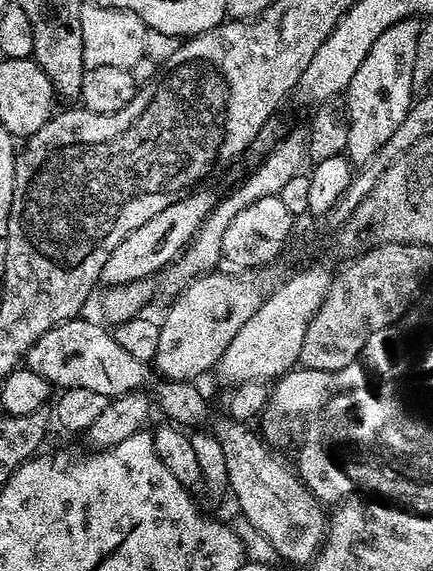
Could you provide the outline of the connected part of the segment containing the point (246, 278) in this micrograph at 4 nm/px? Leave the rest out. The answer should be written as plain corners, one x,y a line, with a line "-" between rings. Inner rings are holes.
242,268
242,269
239,269
237,272
230,272
234,274
222,274
222,273
223,272
207,272
197,278
193,278
190,281
187,281
185,283
186,287
184,287
183,290
179,292
178,299
176,299
175,302
171,304
170,311
168,311
167,314
163,316
163,318
160,318
160,344
156,348
156,356
154,357
152,366
153,366
153,369
157,371
157,373
158,373
158,370
160,373
162,373
161,377
163,379
166,379
172,382
189,382
191,380
198,380
198,377
200,377
201,374
206,374
209,372
209,370
211,373
211,371
213,371
215,367
217,367
218,361
220,360
220,356
224,356
224,348
228,348
228,344
232,340
232,336
236,336
236,332
240,332
240,328
244,328
244,324
248,324
248,320
252,320
252,316
257,312
257,310
259,310
262,307
262,304
264,301
264,289
262,290
262,282
260,279
258,279
259,271
257,269

